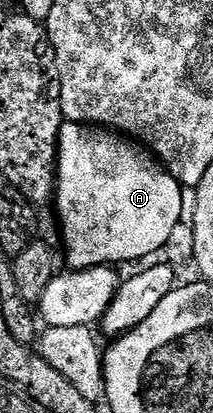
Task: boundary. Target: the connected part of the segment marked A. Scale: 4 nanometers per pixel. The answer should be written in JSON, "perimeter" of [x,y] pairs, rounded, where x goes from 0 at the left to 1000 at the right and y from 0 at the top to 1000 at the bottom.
{"perimeter":[[[315,295],[277,317],[268,453],[249,494],[277,501],[277,533],[296,540],[319,651],[545,644],[592,630],[671,630],[756,608],[798,586],[859,523],[859,472],[859,448],[638,341],[526,312],[437,300]]]}

